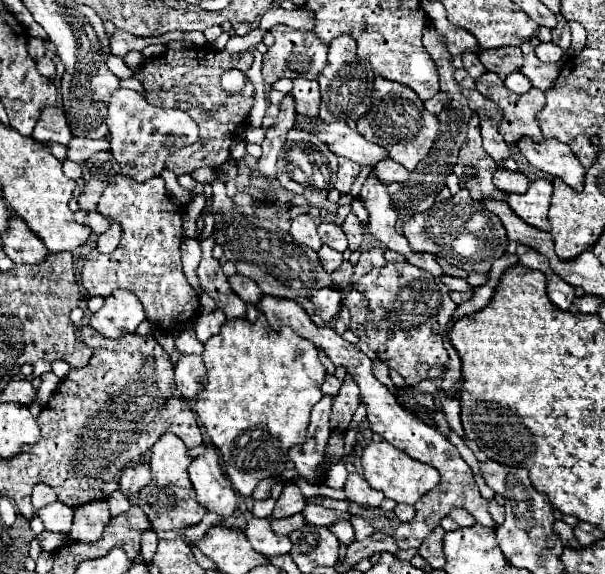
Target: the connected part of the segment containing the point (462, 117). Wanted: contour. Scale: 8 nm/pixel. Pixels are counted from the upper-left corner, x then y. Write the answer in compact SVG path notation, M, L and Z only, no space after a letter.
M429 21L427 27L425 27L425 33L423 33L423 45L425 49L431 53L435 65L437 65L437 71L439 71L439 85L441 85L441 91L447 93L449 97L449 105L443 113L439 113L439 135L437 135L437 141L433 143L433 149L429 151L427 157L421 159L421 165L417 165L417 169L409 175L409 179L401 185L401 189L391 195L391 203L393 207L397 209L399 217L401 219L409 219L411 215L419 213L419 211L425 211L429 209L433 203L435 203L435 197L437 193L445 187L445 181L447 181L447 175L451 173L453 169L453 163L457 163L457 155L459 155L459 149L461 145L465 143L465 135L467 135L467 123L469 123L469 117L473 115L473 111L469 109L467 105L467 97L463 95L461 87L457 85L457 81L453 79L453 73L455 73L455 67L451 65L451 55L447 53L447 47L445 47L445 41L437 35L437 31L433 29L433 23Z

